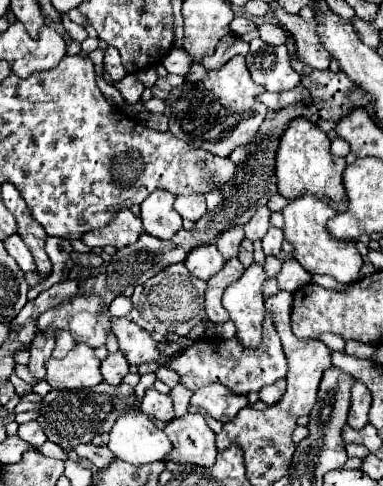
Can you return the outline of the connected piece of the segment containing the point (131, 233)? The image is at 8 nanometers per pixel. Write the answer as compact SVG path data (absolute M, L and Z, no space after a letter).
M122 209L114 213L114 219L106 227L82 235L82 243L86 243L88 247L112 245L120 249L120 247L134 243L142 233L144 233L142 221L134 217L130 209Z

